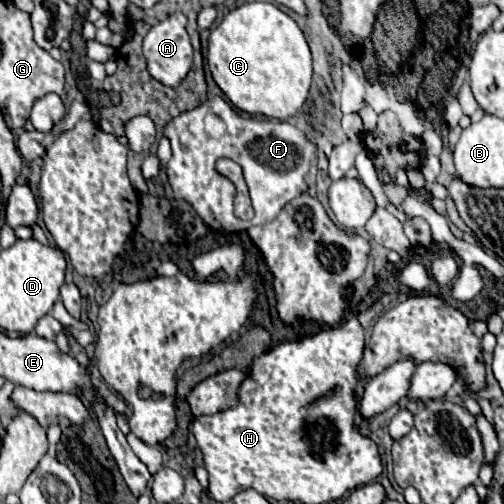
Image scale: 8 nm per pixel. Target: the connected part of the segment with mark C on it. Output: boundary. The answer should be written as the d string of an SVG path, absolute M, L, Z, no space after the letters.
M246 2L230 10L208 36L208 66L214 82L240 110L286 120L306 102L312 62L298 24L270 2Z

